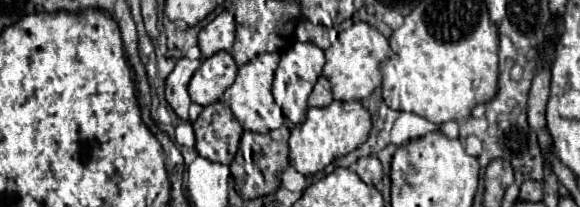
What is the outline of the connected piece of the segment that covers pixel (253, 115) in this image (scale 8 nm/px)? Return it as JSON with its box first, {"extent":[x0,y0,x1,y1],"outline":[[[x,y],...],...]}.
{"extent":[224,52,284,134],"outline":[[[268,52],[268,54],[256,56],[254,60],[250,60],[248,64],[244,64],[238,70],[236,82],[224,92],[224,102],[232,108],[232,112],[236,114],[240,124],[244,126],[244,130],[266,134],[266,132],[276,130],[284,124],[282,110],[276,106],[276,102],[272,98],[272,92],[270,92],[274,70],[278,68],[278,64],[280,64],[280,54],[278,52]]]}

